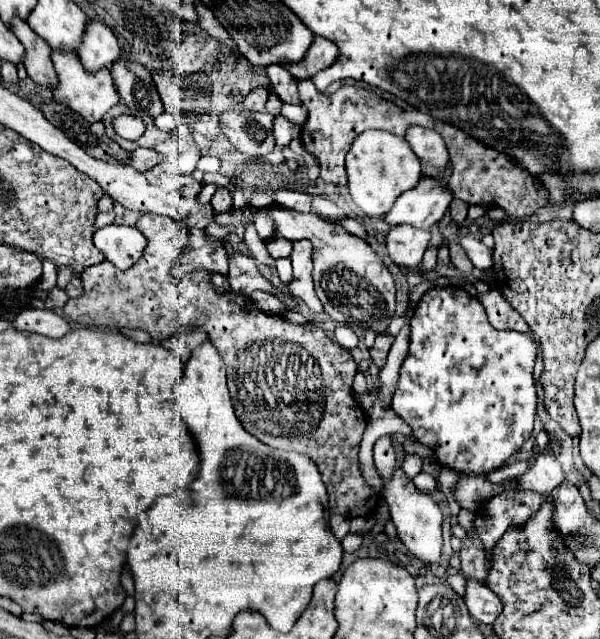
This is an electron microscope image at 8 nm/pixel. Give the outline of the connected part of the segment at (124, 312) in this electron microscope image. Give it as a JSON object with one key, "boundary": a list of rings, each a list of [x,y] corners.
{"boundary":[[[142,214],[136,228],[148,238],[142,258],[128,270],[116,270],[110,262],[100,262],[82,272],[84,296],[70,298],[64,306],[64,314],[82,326],[110,326],[110,328],[138,328],[146,330],[154,340],[166,340],[178,332],[186,332],[192,326],[202,326],[208,338],[218,348],[228,368],[228,388],[240,424],[256,436],[260,442],[278,448],[306,454],[318,466],[322,480],[330,496],[330,512],[346,518],[370,516],[376,506],[376,494],[364,482],[358,468],[358,448],[366,428],[366,412],[360,408],[354,392],[352,378],[356,374],[356,362],[346,348],[326,336],[316,324],[294,324],[280,316],[264,314],[256,304],[244,296],[230,292],[218,294],[210,284],[208,272],[190,272],[180,280],[172,276],[172,266],[178,262],[188,242],[188,230],[172,218],[158,214]]]}

